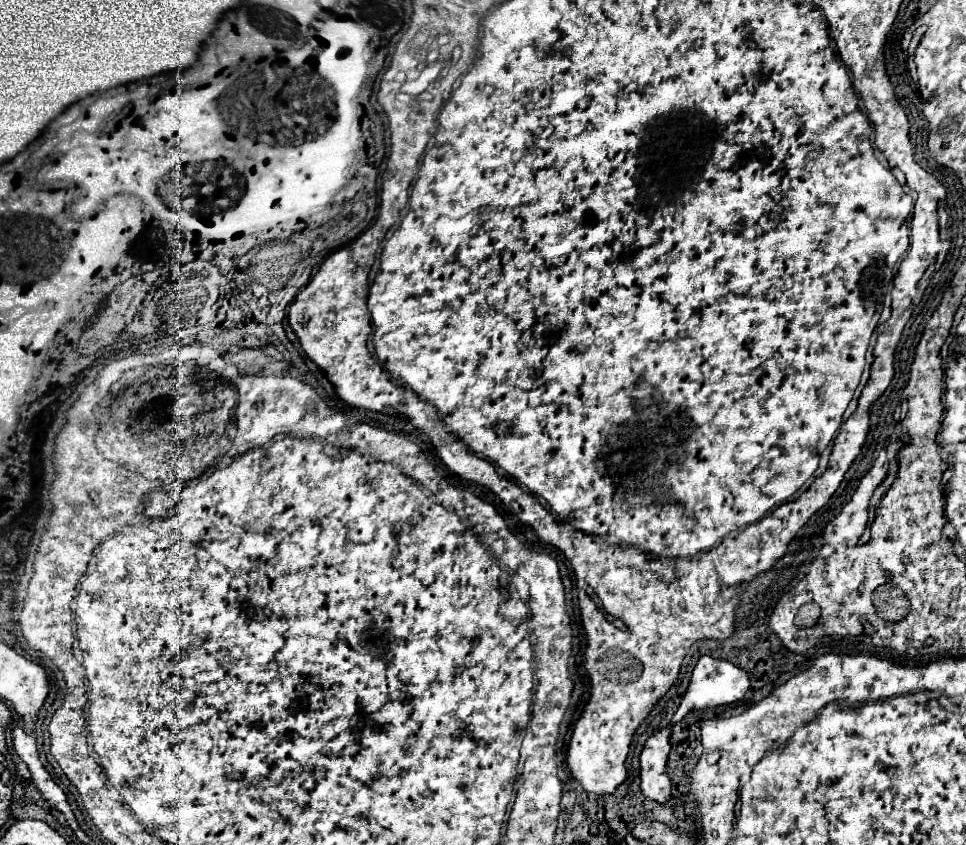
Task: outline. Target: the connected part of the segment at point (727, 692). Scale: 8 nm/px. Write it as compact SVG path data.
M702 656L694 666L686 692L706 692L706 708L738 702L750 688L748 674L728 660Z

